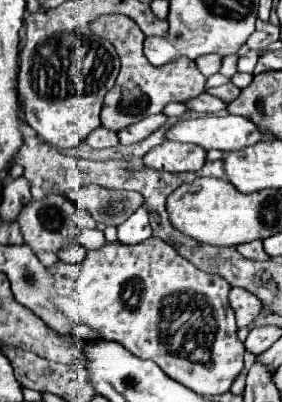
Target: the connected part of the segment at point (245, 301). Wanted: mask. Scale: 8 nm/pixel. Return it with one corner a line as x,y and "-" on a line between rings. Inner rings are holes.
232,288
230,290
230,306
234,310
234,316
236,316
236,324
238,328
246,328
254,322
254,318
260,314
262,306
260,306
260,300
256,296
252,296
250,292
244,292
242,288

